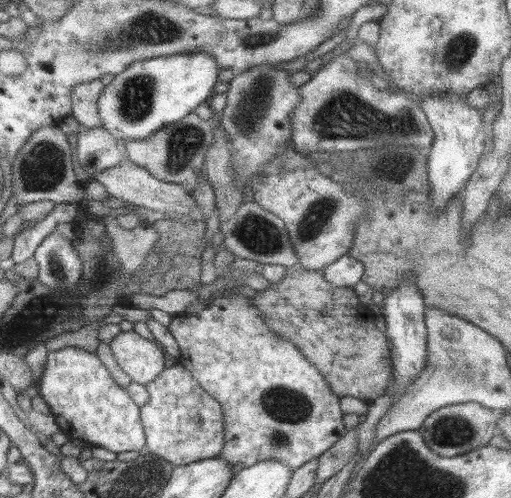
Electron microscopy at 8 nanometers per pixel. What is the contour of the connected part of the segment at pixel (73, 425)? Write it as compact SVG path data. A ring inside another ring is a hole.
M79 347L49 352L38 392L49 406L59 429L70 440L90 442L116 453L146 451L140 406L126 389L117 385L95 353Z

